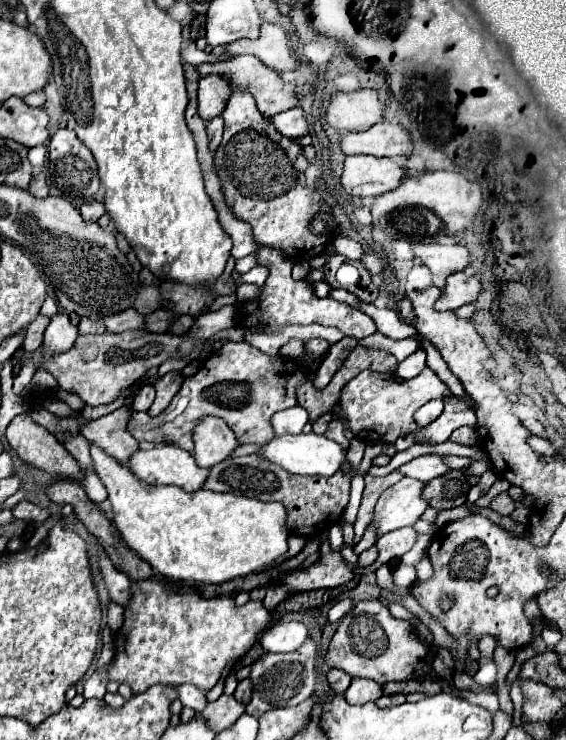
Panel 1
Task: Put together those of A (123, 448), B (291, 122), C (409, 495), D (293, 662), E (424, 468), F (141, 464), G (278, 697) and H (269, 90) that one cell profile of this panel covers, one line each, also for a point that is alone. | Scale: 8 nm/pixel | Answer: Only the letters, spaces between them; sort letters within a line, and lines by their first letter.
A
B
C
D G
E
F
H

